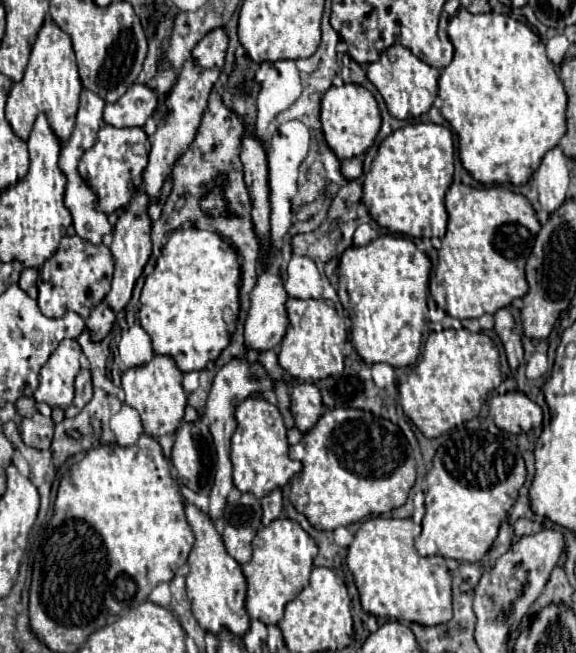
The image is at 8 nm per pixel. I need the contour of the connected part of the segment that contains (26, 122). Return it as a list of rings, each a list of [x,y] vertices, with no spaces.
[[[47,16],[43,28],[39,30],[39,36],[33,44],[31,58],[25,70],[25,76],[21,82],[13,84],[7,106],[5,106],[5,118],[11,124],[13,132],[21,138],[27,140],[31,134],[31,128],[35,124],[35,118],[39,114],[45,114],[49,120],[49,126],[53,134],[59,138],[59,142],[67,142],[69,134],[73,132],[75,126],[75,114],[77,114],[77,98],[81,94],[83,86],[79,80],[77,64],[75,64],[75,54],[69,36]]]

